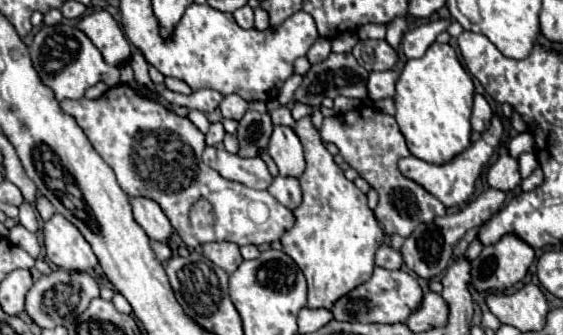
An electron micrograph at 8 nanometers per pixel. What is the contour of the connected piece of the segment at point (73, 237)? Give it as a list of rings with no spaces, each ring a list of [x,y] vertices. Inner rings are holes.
[[[55,214],[43,224],[43,240],[47,258],[67,272],[87,272],[97,266],[97,258],[87,240],[61,214]]]

